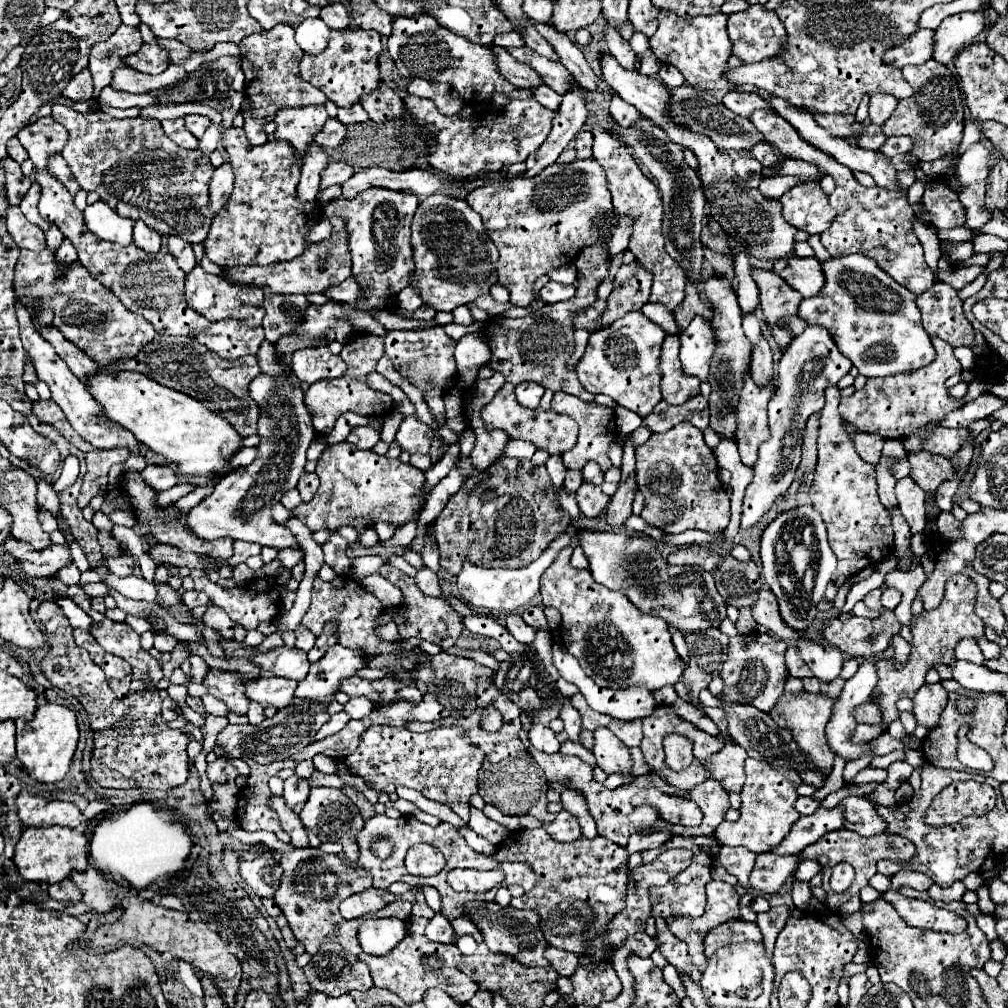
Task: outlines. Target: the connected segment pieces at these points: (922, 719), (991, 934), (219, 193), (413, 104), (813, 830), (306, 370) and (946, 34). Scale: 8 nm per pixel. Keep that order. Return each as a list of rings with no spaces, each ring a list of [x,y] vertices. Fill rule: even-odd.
[[[924,683],[912,701],[914,701],[916,721],[932,729],[938,725],[938,717],[946,707],[948,691],[940,683]]]
[[[968,905],[968,911],[978,919],[978,927],[984,931],[984,935],[986,935],[990,941],[998,939],[996,931],[994,931],[994,923],[996,923],[994,915],[984,915],[984,913],[978,909],[978,905]]]
[[[223,163],[214,169],[214,175],[210,181],[210,203],[208,203],[212,217],[216,215],[216,211],[220,211],[220,207],[224,207],[224,203],[228,203],[234,188],[234,179],[230,163]]]
[[[406,95],[404,101],[422,125],[434,125],[432,135],[436,137],[436,147],[428,149],[428,163],[430,167],[448,175],[452,181],[464,181],[468,177],[472,179],[474,175],[484,171],[502,171],[504,165],[526,161],[526,157],[546,141],[556,117],[556,111],[548,111],[532,99],[510,101],[492,123],[486,123],[482,115],[474,115],[472,119],[442,115],[430,99]]]
[[[836,805],[834,809],[824,809],[820,807],[812,815],[800,817],[794,825],[784,843],[780,843],[776,849],[772,849],[778,855],[792,855],[802,851],[806,845],[818,841],[824,833],[842,829],[844,827],[844,813],[842,807]]]
[[[308,347],[294,353],[292,371],[302,383],[312,385],[322,379],[342,377],[346,371],[346,363],[340,355],[330,353],[328,347]]]
[[[966,11],[950,15],[940,23],[934,37],[934,59],[948,65],[964,45],[972,43],[972,39],[984,31],[984,13],[982,11]]]

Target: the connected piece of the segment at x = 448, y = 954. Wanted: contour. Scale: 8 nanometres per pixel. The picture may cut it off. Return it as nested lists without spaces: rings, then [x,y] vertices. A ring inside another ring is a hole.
[[[408,933],[396,949],[392,949],[384,957],[374,957],[360,953],[358,959],[364,959],[368,963],[368,969],[372,973],[372,981],[376,987],[386,987],[394,991],[406,1005],[422,1001],[424,993],[428,989],[442,989],[444,993],[452,995],[458,1003],[468,1003],[470,997],[480,989],[470,977],[466,977],[462,971],[458,971],[458,963],[462,959],[462,953],[456,945],[444,945],[444,943],[432,943],[424,935]]]

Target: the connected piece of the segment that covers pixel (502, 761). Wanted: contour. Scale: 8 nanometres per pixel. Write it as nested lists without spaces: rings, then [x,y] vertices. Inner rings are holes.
[[[480,679],[478,681],[478,709],[472,717],[468,719],[458,719],[456,724],[462,725],[468,739],[472,739],[472,743],[476,743],[476,747],[482,747],[482,751],[486,753],[484,763],[478,771],[478,793],[480,797],[498,807],[504,815],[532,815],[536,819],[540,819],[542,823],[546,823],[546,831],[556,839],[556,841],[576,841],[580,839],[582,831],[578,825],[578,819],[574,815],[570,815],[568,811],[560,811],[556,815],[546,813],[546,791],[548,791],[548,781],[544,779],[544,773],[540,771],[540,767],[536,767],[536,761],[532,759],[532,755],[526,751],[526,747],[522,745],[518,731],[520,731],[520,709],[506,697],[502,695],[496,687],[492,679]],[[494,705],[494,709],[498,709],[502,713],[502,727],[496,733],[488,733],[480,727],[480,715],[482,709]]]

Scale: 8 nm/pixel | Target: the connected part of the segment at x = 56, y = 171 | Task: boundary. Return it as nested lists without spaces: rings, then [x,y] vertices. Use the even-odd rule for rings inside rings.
[[[60,153],[54,155],[54,157],[48,161],[48,169],[50,169],[50,173],[52,173],[54,177],[58,177],[58,179],[62,181],[62,185],[70,191],[70,195],[76,195],[76,193],[80,191],[80,187],[78,187],[74,175],[70,173],[70,169],[68,169],[68,165],[64,163],[64,159],[62,159]]]

